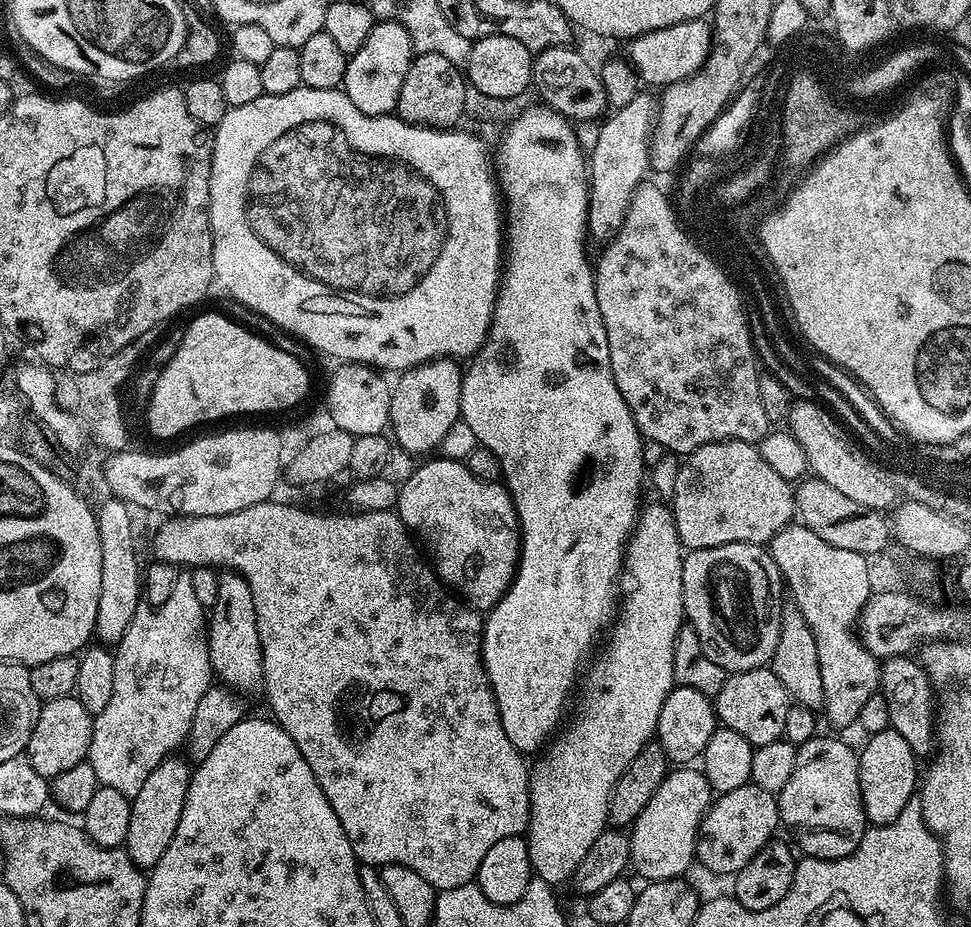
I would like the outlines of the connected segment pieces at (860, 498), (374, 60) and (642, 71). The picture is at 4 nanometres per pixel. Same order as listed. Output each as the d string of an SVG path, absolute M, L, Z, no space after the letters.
M800 398L795 402L797 404L788 412L786 428L804 451L811 473L861 506L868 506L881 513L895 508L898 491L890 476L876 460L872 461L855 444L857 441L849 435L845 425L823 403L815 404L812 398Z
M381 20L373 23L370 38L353 56L348 57L342 90L367 116L386 116L396 111L398 90L402 90L402 78L412 65L414 51L410 34L397 21Z
M704 18L690 22L678 22L662 30L633 36L627 41L626 48L628 48L628 53L626 53L628 63L645 85L667 86L690 78L706 62L712 49L712 26Z

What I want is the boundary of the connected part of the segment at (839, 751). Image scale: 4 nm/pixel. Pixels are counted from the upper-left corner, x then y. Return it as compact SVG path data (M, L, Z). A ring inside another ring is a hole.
M817 734L812 740L799 745L794 758L794 770L786 781L786 786L778 794L780 805L780 824L788 827L790 835L796 839L795 847L801 848L804 856L819 860L846 858L862 842L868 819L862 806L860 789L860 758L857 749L851 748L844 740Z

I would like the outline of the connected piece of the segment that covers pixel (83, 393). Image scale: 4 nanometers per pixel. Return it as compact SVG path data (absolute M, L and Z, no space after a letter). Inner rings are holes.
M156 325L145 334L140 334L132 343L127 343L122 350L109 353L102 364L96 368L68 374L56 381L56 401L60 408L82 419L88 425L89 435L94 435L95 442L108 452L118 453L128 447L128 430L122 412L120 390L127 382L132 368L147 348L152 347L160 336L161 327Z

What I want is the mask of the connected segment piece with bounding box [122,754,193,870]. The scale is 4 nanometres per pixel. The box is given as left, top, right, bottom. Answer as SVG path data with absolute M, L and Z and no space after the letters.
M170 755L158 766L154 766L142 790L131 797L130 830L126 830L122 847L137 868L151 870L162 858L162 854L166 854L166 846L170 846L174 830L178 830L178 818L182 818L182 806L186 802L186 790L192 781L192 773L189 761L183 755Z

